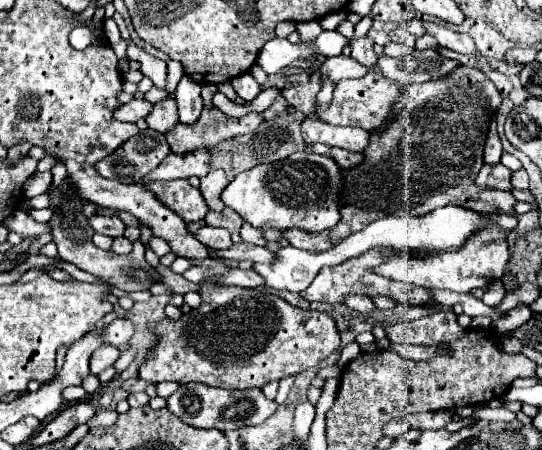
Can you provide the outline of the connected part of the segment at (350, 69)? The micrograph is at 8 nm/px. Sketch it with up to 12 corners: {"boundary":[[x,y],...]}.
{"boundary":[[328,57],[318,67],[320,79],[338,83],[368,73],[352,57]]}

